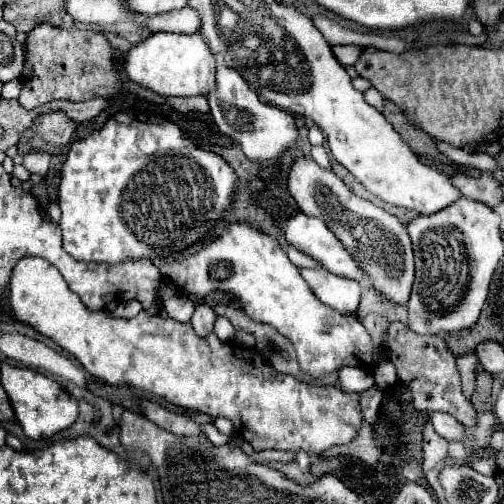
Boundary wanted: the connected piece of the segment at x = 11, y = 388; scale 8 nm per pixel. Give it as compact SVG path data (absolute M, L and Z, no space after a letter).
M3 363L1 385L11 399L11 405L13 405L13 411L15 411L19 425L23 427L25 435L33 441L49 439L49 437L65 431L79 417L77 401L57 381L53 381L51 377L45 377L39 371L33 371L27 367L13 367L13 365Z

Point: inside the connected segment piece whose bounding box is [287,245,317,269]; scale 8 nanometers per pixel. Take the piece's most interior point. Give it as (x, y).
(298, 259)

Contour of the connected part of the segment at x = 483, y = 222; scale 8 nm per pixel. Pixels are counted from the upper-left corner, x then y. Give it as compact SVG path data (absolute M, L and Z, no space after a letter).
M461 197L451 207L445 207L439 213L433 213L427 217L419 215L407 225L407 231L413 241L415 267L417 267L411 299L407 303L411 331L421 333L421 335L447 335L447 333L471 329L477 323L479 313L489 293L493 271L499 259L503 257L503 241L501 241L501 231L499 231L500 221L499 215L491 207L479 201Z

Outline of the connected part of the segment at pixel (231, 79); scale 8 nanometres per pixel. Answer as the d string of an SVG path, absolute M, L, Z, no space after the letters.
M217 55L217 89L209 93L209 105L211 105L211 115L219 131L227 137L231 137L241 151L245 153L247 159L261 167L271 167L279 165L281 155L289 149L291 143L299 139L299 129L297 121L291 113L263 103L255 91L251 91L245 83L245 79L231 67L225 65L223 57Z

